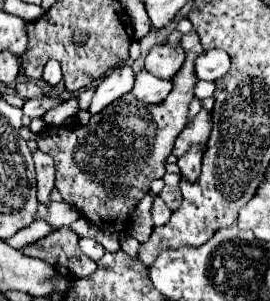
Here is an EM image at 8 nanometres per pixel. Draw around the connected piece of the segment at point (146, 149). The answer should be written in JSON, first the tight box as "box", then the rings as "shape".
{"box":[21,32,203,230],"shape":[[[189,32],[181,38],[181,48],[187,58],[181,70],[173,78],[173,90],[163,104],[139,104],[129,92],[119,100],[111,102],[99,116],[93,116],[87,126],[77,126],[75,122],[63,124],[59,128],[47,126],[41,136],[21,128],[25,140],[35,140],[39,150],[55,160],[55,188],[63,200],[75,206],[81,216],[85,216],[97,228],[117,228],[125,230],[133,208],[149,192],[153,180],[163,178],[167,156],[173,150],[173,142],[187,124],[187,110],[197,84],[193,62],[195,56],[203,54],[197,32]]]}

